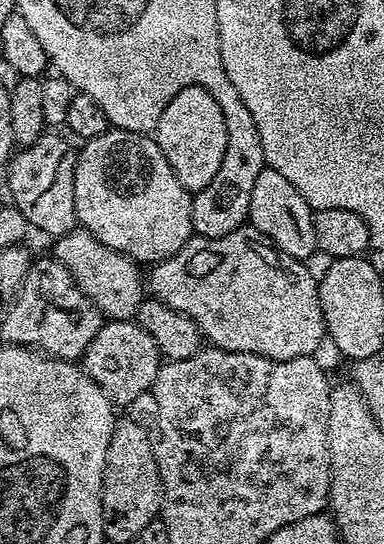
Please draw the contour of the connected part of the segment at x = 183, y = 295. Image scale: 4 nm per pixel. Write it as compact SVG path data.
M245 225L234 229L230 233L226 233L217 239L208 239L205 235L196 235L188 239L186 245L182 245L182 249L178 249L178 253L174 253L174 257L163 259L162 262L155 264L151 268L152 271L148 275L148 287L152 290L151 298L153 300L165 303L170 309L181 311L186 317L190 317L190 321L194 321L194 325L198 325L201 336L205 340L208 339L216 347L221 347L224 353L250 353L251 355L261 355L267 359L293 359L294 357L306 357L307 355L315 356L316 350L320 347L320 342L325 342L326 332L324 329L324 314L320 308L320 288L318 286L317 276L308 272L309 264L307 262L290 257L286 253L277 251L276 246L268 241L268 238L262 233L258 233L258 229L254 229L250 225Z

